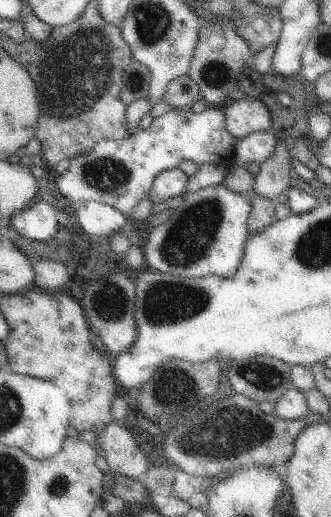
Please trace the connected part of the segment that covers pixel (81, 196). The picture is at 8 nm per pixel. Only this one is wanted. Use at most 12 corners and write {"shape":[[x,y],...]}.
{"shape":[[173,109],[98,142],[55,185],[128,216],[156,174],[227,163],[225,110]]}

